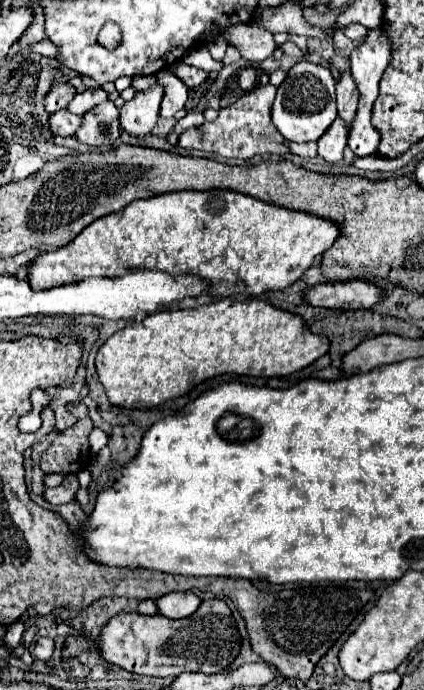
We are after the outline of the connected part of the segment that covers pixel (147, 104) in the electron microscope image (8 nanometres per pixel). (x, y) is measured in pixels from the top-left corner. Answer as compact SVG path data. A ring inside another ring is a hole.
M155 82L145 92L137 92L121 108L121 128L135 136L149 134L159 118L161 98L163 98L163 88L159 82Z

